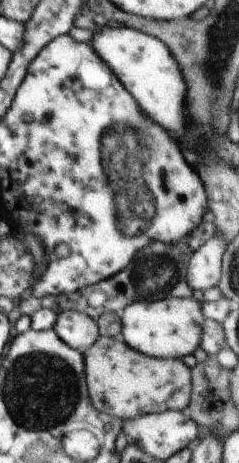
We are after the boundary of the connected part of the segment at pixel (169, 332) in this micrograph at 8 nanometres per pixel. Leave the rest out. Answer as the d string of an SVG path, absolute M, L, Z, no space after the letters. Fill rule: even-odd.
M169 297L167 300L147 301L138 300L137 302L127 305L120 315L122 322L121 340L131 349L136 350L145 356L153 358L183 358L186 355L193 354L195 349L200 347L202 324L204 323L202 313L202 304L195 298L178 299Z

